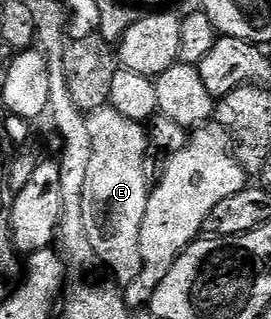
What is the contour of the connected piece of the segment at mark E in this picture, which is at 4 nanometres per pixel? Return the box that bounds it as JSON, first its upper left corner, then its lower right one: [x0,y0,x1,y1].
[83,105,151,284]

